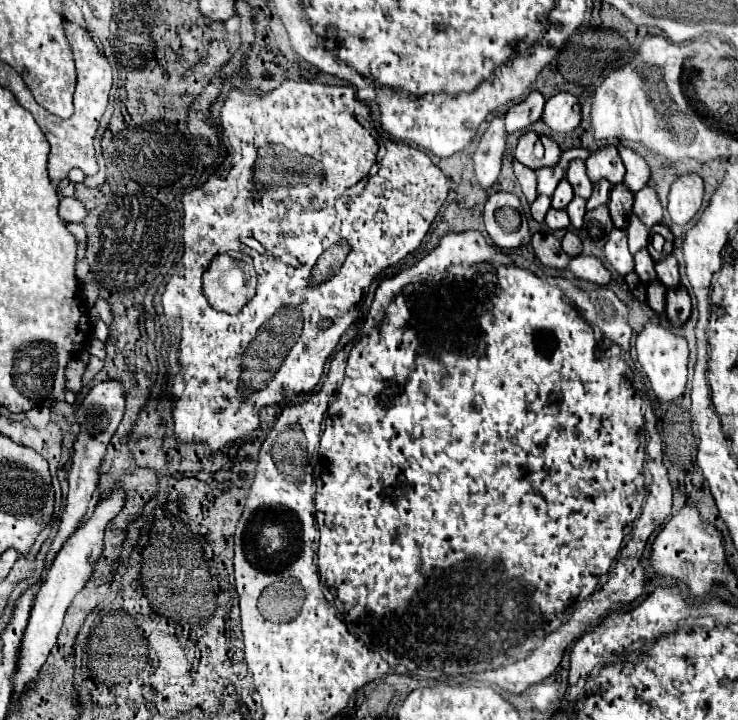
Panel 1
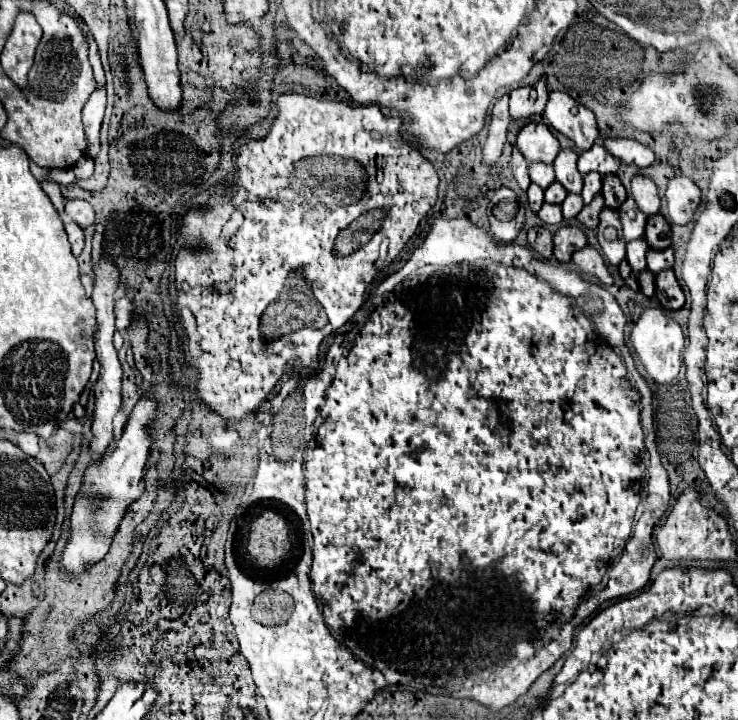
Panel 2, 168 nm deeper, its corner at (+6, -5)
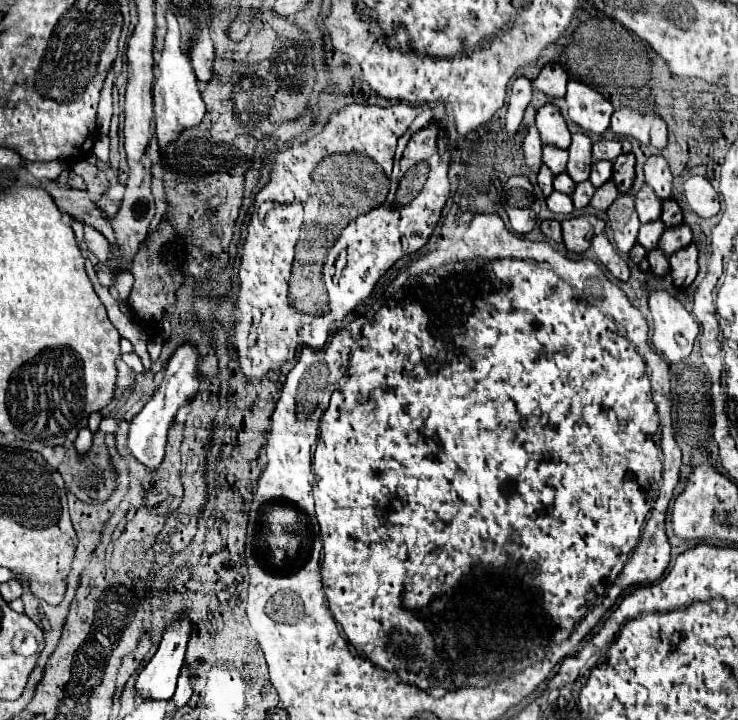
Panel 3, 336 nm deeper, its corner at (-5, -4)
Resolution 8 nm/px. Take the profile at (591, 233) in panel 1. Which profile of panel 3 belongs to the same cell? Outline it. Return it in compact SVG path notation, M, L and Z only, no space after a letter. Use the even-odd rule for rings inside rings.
M607 181L607 183L603 183L603 185L595 191L595 195L593 195L593 199L591 199L591 207L597 209L597 211L607 211L609 205L611 205L617 197L619 197L619 191L615 189L615 183L613 183L613 181Z

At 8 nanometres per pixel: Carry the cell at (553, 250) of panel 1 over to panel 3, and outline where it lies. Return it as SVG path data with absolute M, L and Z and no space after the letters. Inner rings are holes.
M543 221L541 223L541 231L555 243L561 243L561 223L559 221Z

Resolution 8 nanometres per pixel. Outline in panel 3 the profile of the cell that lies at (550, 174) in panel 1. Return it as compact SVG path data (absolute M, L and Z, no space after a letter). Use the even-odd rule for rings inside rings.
M543 145L543 163L553 169L555 175L565 171L567 165L567 151L565 149L555 149L553 145Z

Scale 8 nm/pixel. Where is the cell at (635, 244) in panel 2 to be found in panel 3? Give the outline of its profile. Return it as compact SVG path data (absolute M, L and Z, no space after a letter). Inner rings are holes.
M661 219L659 221L653 221L653 223L647 223L647 225L641 225L641 229L639 229L639 243L647 251L649 249L655 249L663 231L665 231L665 225L663 225Z

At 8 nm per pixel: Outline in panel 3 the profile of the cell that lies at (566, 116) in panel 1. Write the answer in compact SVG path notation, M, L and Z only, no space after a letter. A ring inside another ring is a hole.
M571 79L567 85L565 101L569 105L569 117L589 135L603 135L613 115L613 105L593 87Z

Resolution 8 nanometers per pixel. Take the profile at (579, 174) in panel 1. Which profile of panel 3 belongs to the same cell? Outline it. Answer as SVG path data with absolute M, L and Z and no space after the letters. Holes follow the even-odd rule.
M575 133L569 145L569 163L567 163L567 173L575 183L581 183L589 179L589 169L593 163L591 157L591 137L585 133Z

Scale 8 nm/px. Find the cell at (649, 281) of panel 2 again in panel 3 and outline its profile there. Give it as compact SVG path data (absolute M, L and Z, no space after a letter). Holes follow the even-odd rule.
M653 249L647 253L647 259L651 263L651 269L655 275L665 275L669 273L669 257L663 255L661 249Z

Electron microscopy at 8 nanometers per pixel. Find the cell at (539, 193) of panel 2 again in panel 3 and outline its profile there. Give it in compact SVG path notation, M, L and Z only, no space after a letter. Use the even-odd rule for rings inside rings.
M541 165L539 173L537 173L537 183L539 183L545 197L549 197L553 193L553 173L547 165Z

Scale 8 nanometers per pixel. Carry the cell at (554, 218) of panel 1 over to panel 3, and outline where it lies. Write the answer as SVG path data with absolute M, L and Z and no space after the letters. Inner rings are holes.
M553 191L549 197L547 197L547 207L553 211L553 213L563 213L563 215L569 215L573 211L573 201L569 195L563 195L559 191Z

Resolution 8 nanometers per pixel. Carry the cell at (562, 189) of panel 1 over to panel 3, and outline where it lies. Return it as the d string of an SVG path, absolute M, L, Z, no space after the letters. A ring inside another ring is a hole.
M567 173L555 175L553 185L555 185L555 191L561 191L561 193L565 193L565 195L571 195L571 193L575 191L575 183L571 181L571 177L567 177Z

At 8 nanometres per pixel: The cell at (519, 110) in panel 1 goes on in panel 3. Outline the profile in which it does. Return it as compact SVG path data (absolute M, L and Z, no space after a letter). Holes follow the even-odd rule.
M549 61L541 69L539 77L533 81L533 87L537 87L539 91L543 91L545 95L549 95L553 99L559 99L565 95L567 81L569 81L569 75L567 75L565 67L557 61Z

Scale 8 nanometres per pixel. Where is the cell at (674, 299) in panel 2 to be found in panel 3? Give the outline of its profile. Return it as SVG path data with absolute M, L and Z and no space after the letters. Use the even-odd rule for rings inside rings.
M691 243L685 249L679 249L677 253L673 253L669 257L675 287L687 289L693 283L693 279L697 277L697 271L699 271L697 255L699 255L699 249L697 249L695 243Z

